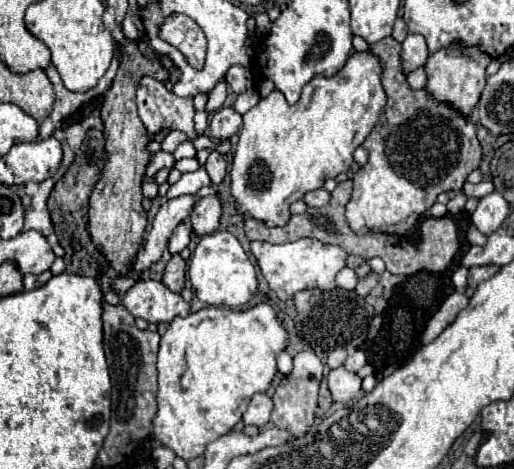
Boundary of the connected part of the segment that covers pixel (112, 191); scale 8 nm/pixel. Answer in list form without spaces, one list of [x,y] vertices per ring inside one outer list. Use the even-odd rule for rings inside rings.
[[[127,39],[123,43],[123,59],[121,59],[117,77],[113,79],[111,89],[103,95],[101,119],[105,123],[107,161],[91,193],[91,207],[89,207],[91,241],[101,251],[105,261],[119,275],[127,275],[131,271],[135,255],[143,243],[143,233],[147,229],[147,213],[141,207],[141,201],[143,201],[141,183],[145,177],[145,165],[151,159],[151,153],[145,149],[151,137],[147,137],[147,131],[143,129],[143,123],[137,115],[137,105],[135,105],[135,89],[141,77],[145,75],[165,81],[167,71],[161,69],[159,65],[153,65],[149,59],[145,59],[139,53],[137,45]]]

